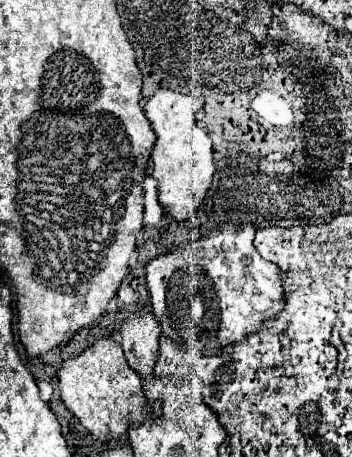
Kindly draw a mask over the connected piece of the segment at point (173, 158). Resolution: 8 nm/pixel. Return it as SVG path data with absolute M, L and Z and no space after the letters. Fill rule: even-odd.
M159 87L143 107L157 135L155 147L151 151L151 161L153 161L151 175L159 181L159 203L175 221L189 221L193 217L215 173L211 139L207 131L195 123L199 107L201 103L195 97L175 93L163 87Z

